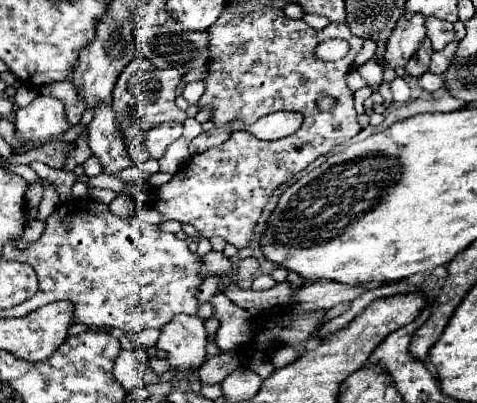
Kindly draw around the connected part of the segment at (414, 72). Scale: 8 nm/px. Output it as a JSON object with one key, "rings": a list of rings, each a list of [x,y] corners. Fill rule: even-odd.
{"rings":[[[426,37],[426,43],[424,43],[422,49],[414,55],[414,59],[410,59],[410,63],[406,63],[404,71],[406,71],[408,75],[412,75],[412,77],[424,75],[424,73],[428,71],[428,67],[430,67],[430,57],[432,57],[432,53],[434,53],[434,49],[432,49],[432,45],[430,45],[430,39]]]}

